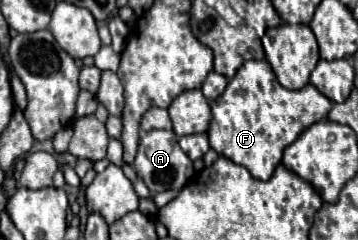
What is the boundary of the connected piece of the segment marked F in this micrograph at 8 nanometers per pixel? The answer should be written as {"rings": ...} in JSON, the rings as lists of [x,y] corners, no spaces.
{"rings":[[[267,60],[245,62],[229,80],[225,92],[209,106],[213,114],[207,132],[211,148],[219,156],[245,166],[259,180],[269,180],[281,162],[283,150],[309,126],[325,120],[331,110],[331,102],[311,84],[301,90],[283,88]]]}

